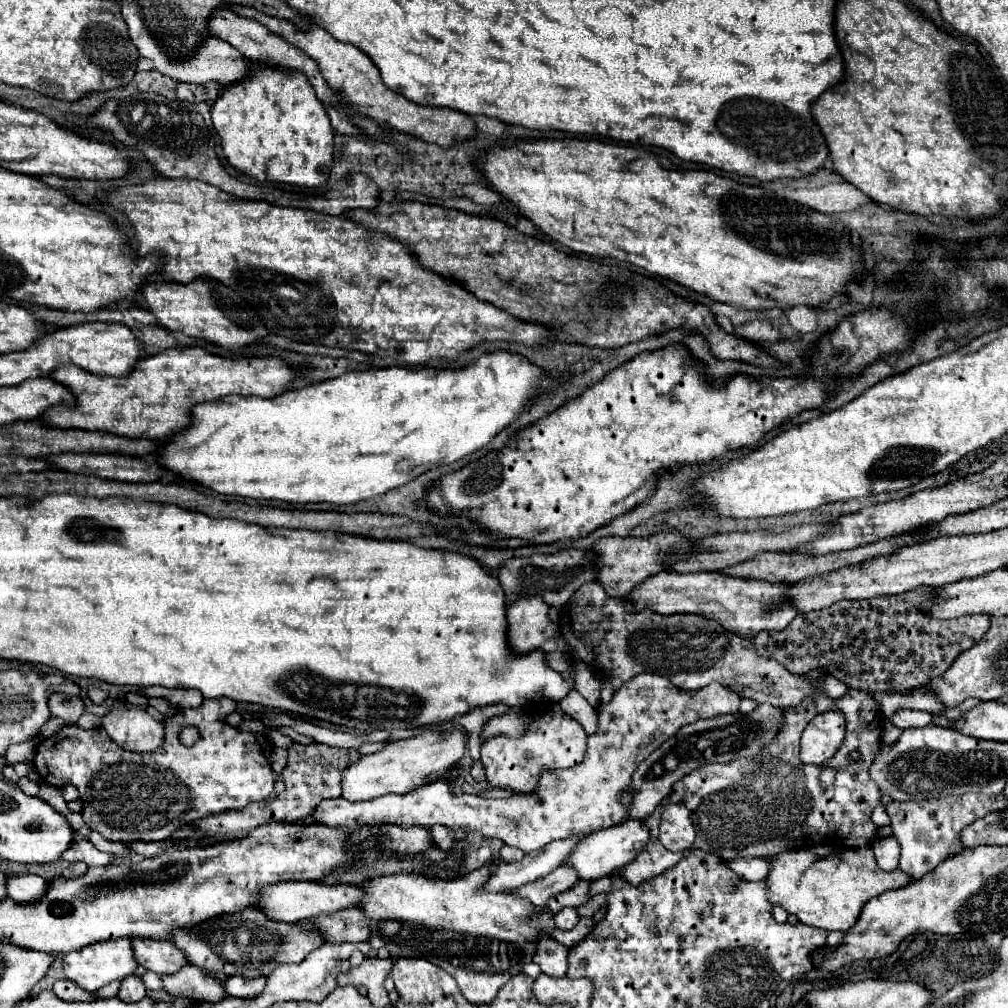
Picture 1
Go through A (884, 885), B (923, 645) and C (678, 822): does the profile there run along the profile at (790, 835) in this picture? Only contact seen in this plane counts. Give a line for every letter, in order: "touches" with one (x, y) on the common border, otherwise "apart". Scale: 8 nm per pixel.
A: touches (791, 849)
B: touches (860, 690)
C: touches (689, 817)

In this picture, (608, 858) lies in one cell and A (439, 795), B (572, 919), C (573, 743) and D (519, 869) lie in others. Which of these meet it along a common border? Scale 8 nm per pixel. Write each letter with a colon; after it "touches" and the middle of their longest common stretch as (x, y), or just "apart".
A: touches (608, 827)
B: apart
C: apart
D: touches (573, 848)

